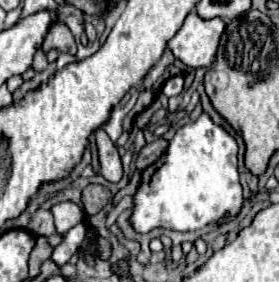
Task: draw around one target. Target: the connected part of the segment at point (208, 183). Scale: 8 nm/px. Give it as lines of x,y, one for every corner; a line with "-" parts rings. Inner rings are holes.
203,112
197,122
179,128
165,154
141,172
129,222
133,230
141,234
155,228
189,232
209,224
227,224
239,216
241,206
243,194
237,172
237,142

